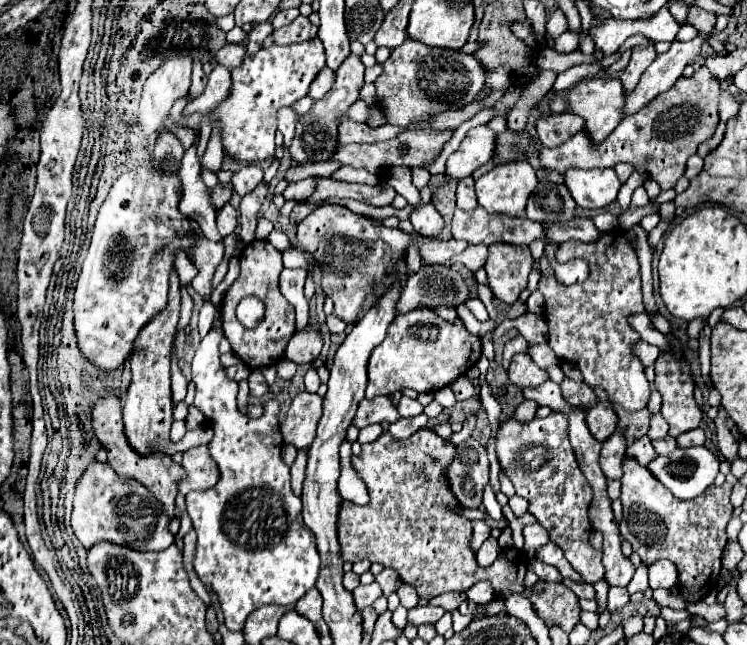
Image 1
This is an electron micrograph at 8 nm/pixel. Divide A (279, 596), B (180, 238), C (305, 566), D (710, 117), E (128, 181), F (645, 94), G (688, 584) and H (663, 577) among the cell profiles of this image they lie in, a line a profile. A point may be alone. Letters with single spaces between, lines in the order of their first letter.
A C
B E
D
F
G
H

